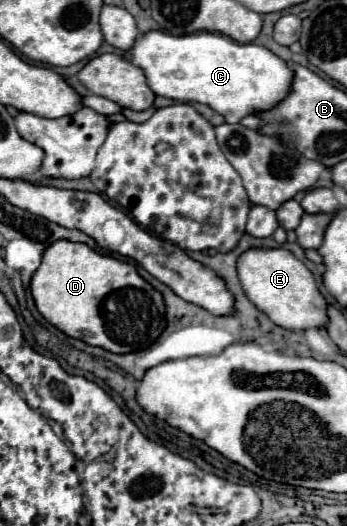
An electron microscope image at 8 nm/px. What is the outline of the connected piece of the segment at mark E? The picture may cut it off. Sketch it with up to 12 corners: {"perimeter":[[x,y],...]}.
{"perimeter":[[248,248],[240,284],[288,330],[322,328],[326,300],[284,248]]}

